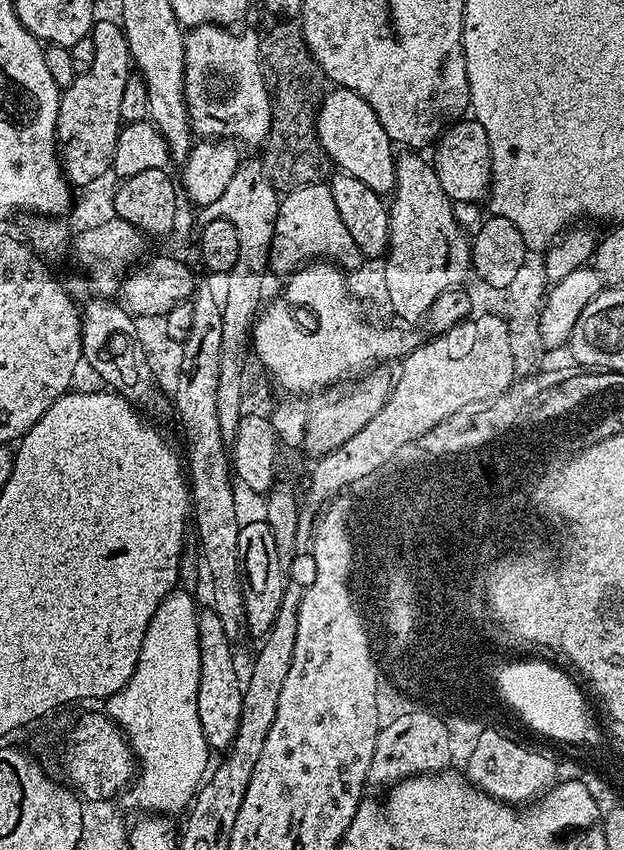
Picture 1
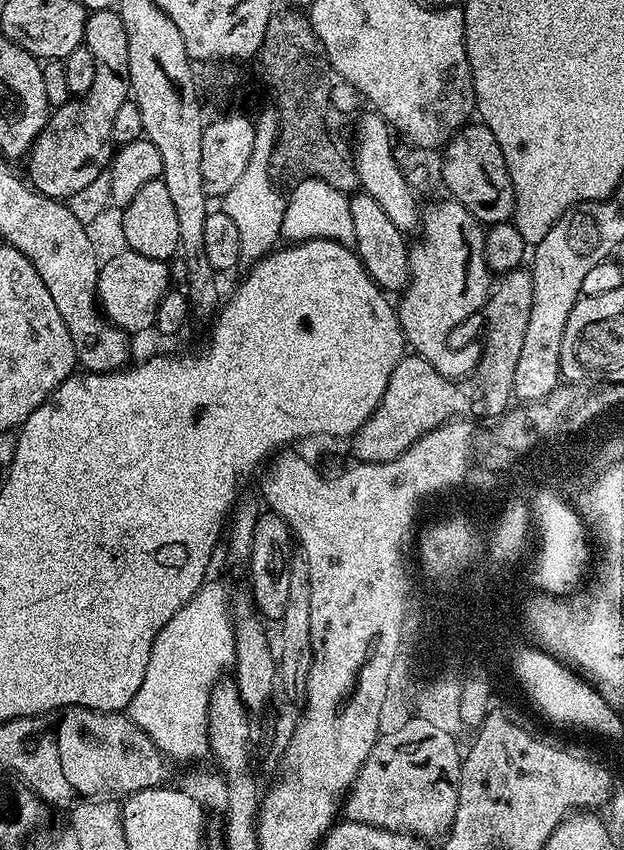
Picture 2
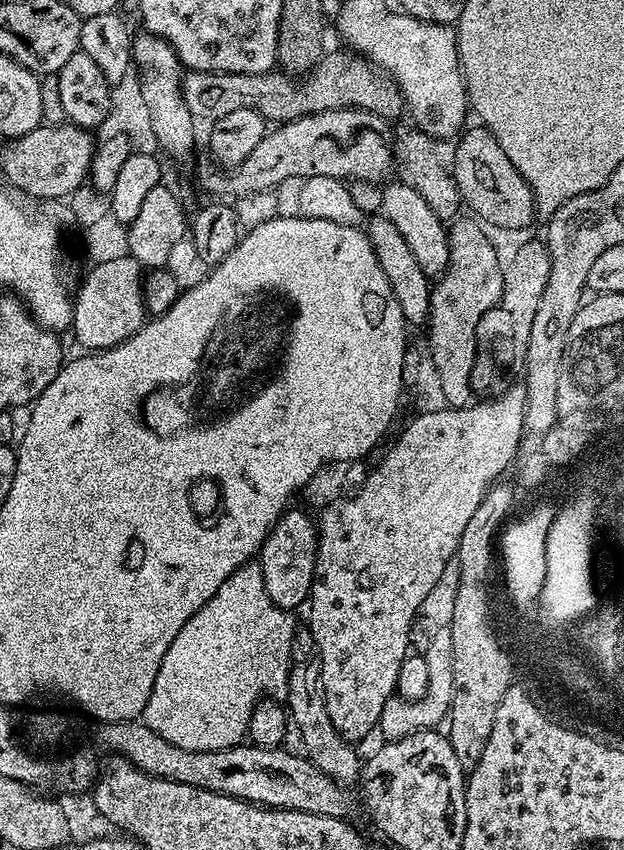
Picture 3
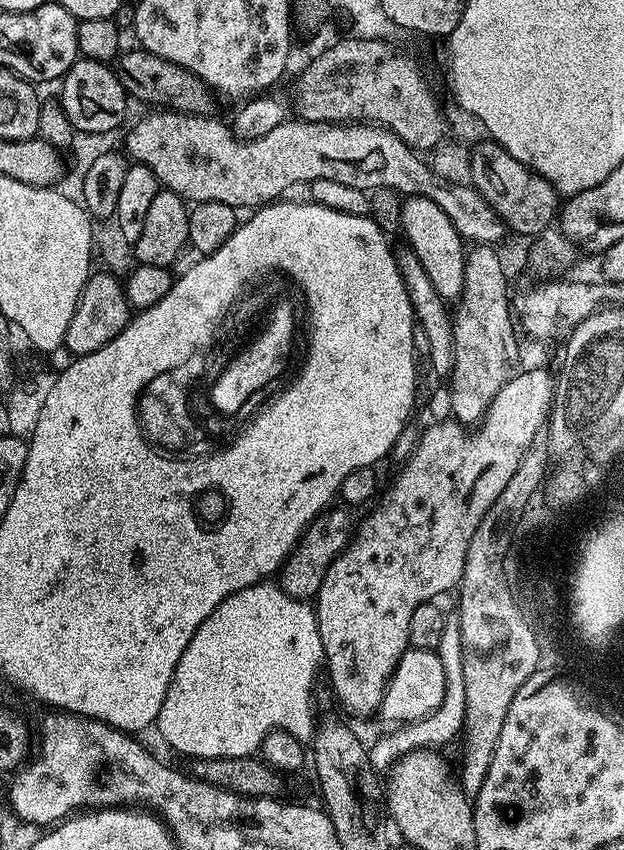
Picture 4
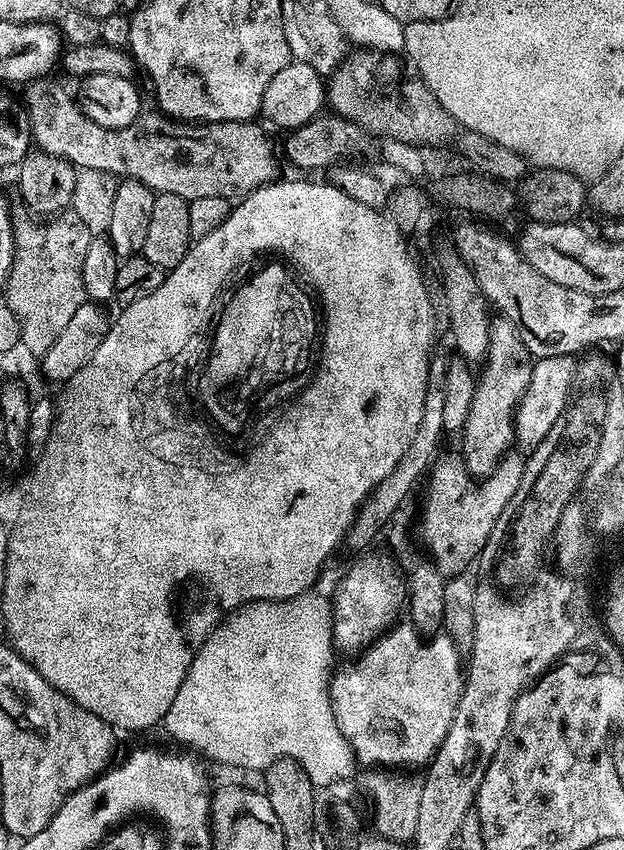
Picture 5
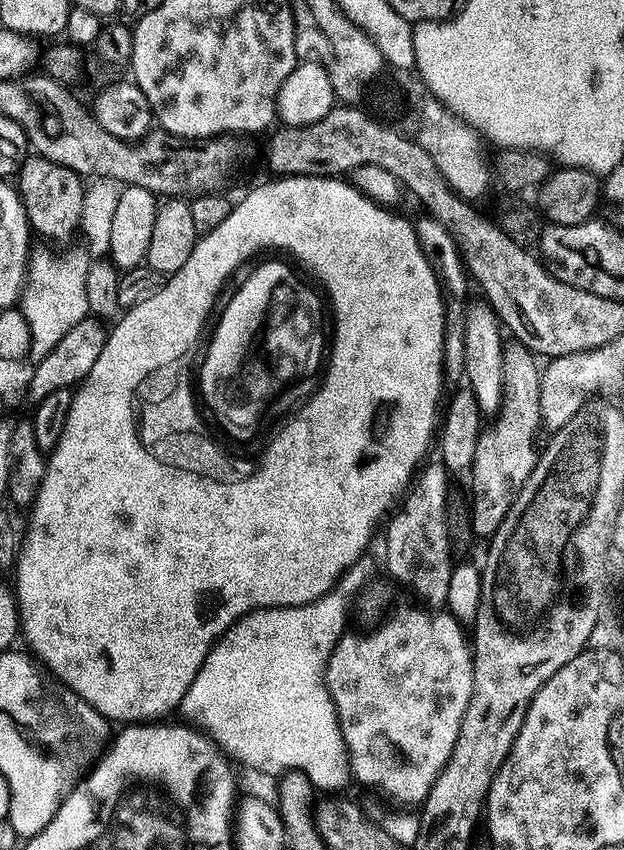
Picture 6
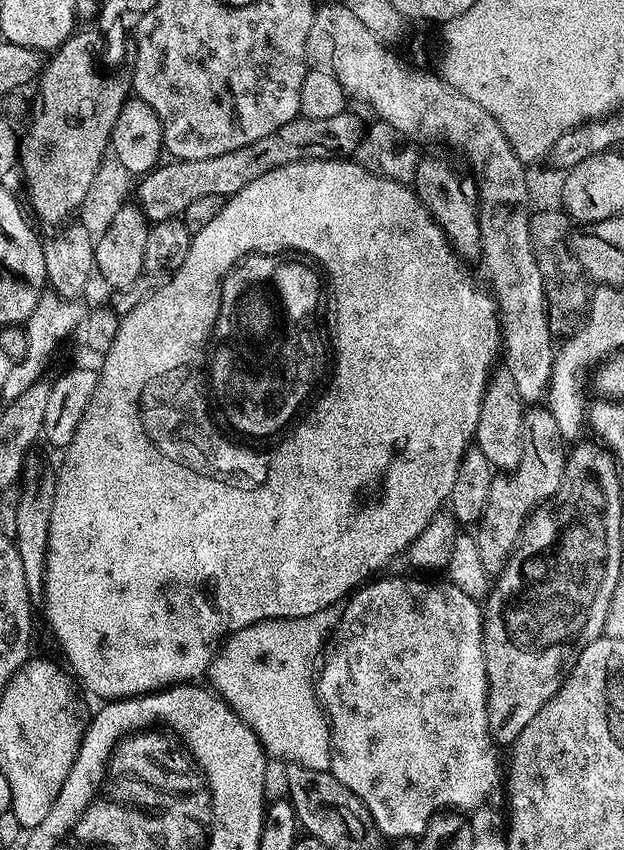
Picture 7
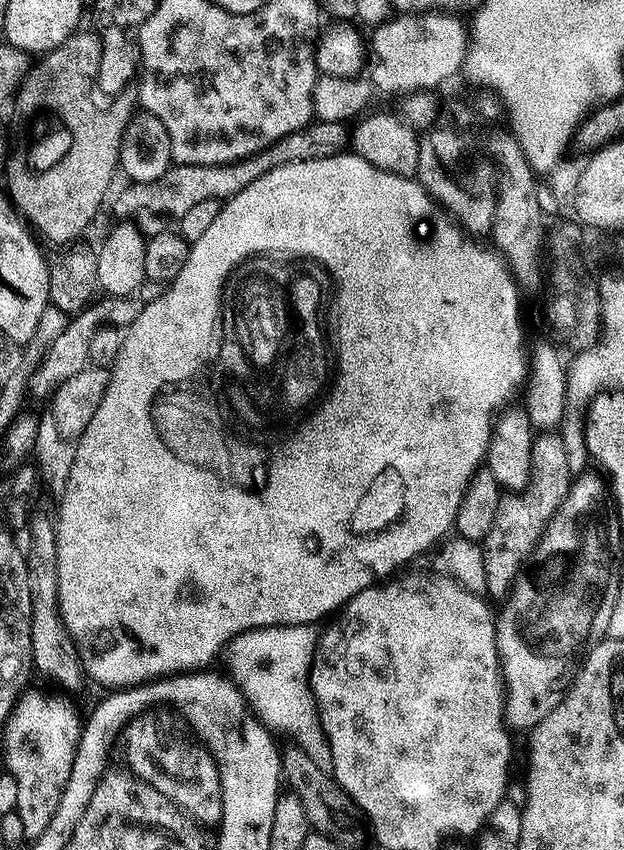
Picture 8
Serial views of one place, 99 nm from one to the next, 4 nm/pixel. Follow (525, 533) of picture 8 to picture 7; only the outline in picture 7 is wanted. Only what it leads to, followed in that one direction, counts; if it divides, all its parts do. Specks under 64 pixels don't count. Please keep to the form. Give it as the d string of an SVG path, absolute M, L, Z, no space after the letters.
M541 406L532 413L527 413L526 428L530 436L532 432L533 444L523 445L515 468L507 474L493 475L488 487L485 512L480 515L478 527L474 532L482 566L486 566L489 574L502 570L517 545L524 521L538 504L555 495L562 482L566 452L565 449L560 449L561 441L554 435L559 430L558 421L552 419L552 413L547 407Z

